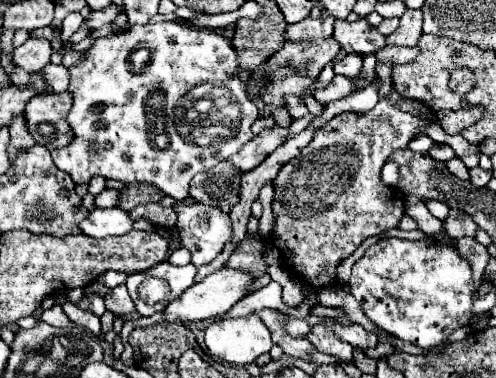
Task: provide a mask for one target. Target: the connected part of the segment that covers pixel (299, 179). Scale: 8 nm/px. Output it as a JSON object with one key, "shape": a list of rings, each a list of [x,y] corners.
{"shape":[[[392,92],[390,98],[380,98],[374,110],[366,114],[338,114],[332,120],[328,120],[314,136],[314,140],[288,164],[284,164],[278,172],[278,176],[272,180],[274,186],[274,200],[272,200],[272,212],[274,212],[274,226],[268,238],[262,238],[260,234],[246,236],[238,248],[230,254],[226,268],[244,270],[252,276],[264,276],[266,274],[266,260],[262,260],[262,252],[270,246],[278,248],[284,266],[304,284],[312,286],[316,292],[338,286],[336,280],[336,268],[342,260],[346,260],[364,238],[398,228],[402,216],[404,216],[404,202],[406,196],[398,188],[390,188],[380,180],[380,170],[384,162],[392,156],[394,150],[406,148],[408,142],[420,134],[420,128],[424,122],[418,118],[400,112],[394,102],[404,100],[402,96],[396,96]]]}

